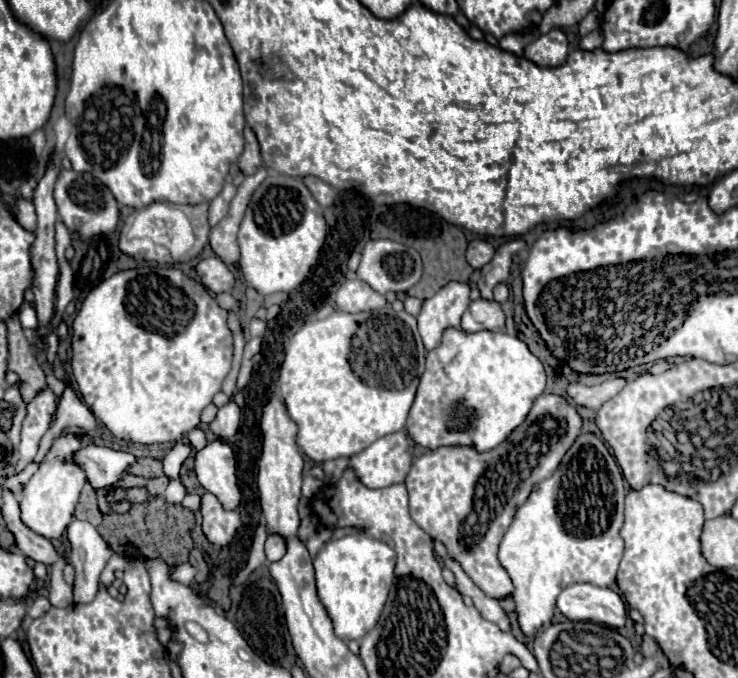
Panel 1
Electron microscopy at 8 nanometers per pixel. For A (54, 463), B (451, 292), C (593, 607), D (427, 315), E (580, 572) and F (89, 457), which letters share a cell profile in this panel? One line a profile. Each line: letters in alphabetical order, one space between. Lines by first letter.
A
B D
C
E
F

